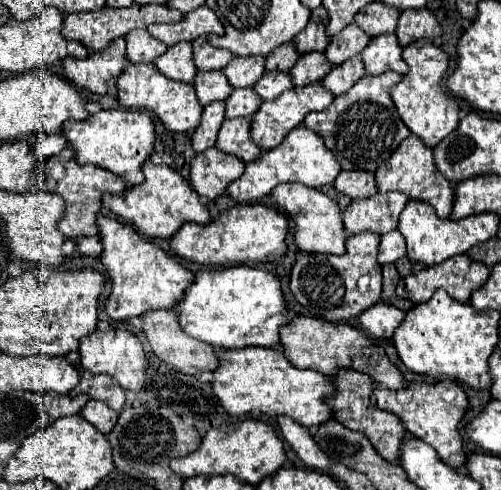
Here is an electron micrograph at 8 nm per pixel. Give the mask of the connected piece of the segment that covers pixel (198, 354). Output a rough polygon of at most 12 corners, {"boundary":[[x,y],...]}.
{"boundary":[[178,312],[144,314],[154,354],[184,374],[218,368],[214,346],[178,326]]}

